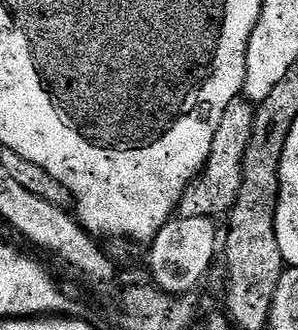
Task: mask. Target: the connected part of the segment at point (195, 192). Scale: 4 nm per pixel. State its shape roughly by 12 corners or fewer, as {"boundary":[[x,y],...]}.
{"boundary":[[256,105],[222,111],[203,173],[179,216],[220,219],[242,185]]}

